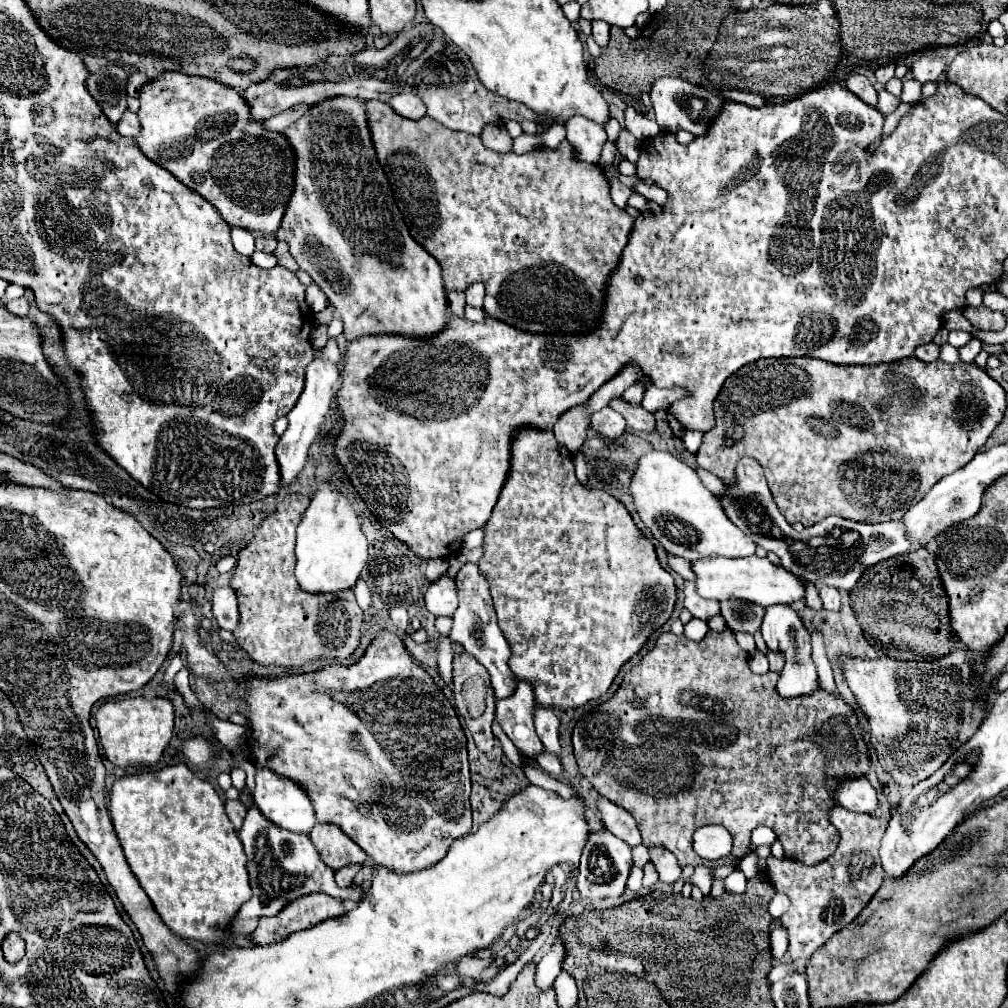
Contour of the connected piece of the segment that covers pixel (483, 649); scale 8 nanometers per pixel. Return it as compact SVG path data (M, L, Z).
M463 564L463 568L457 574L457 584L459 584L459 608L453 614L453 630L451 638L459 642L469 654L473 654L481 664L487 666L491 674L491 684L495 690L497 700L513 696L517 688L517 680L513 678L515 674L509 668L509 658L511 658L511 648L507 638L503 636L499 624L497 624L497 614L493 610L493 600L489 592L489 582L481 574L477 564Z

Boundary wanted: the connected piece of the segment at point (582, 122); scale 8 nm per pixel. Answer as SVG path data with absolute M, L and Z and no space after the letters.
M573 116L565 122L567 142L573 148L573 154L588 163L597 163L601 156L601 148L607 140L607 134L601 124L591 122L581 116Z

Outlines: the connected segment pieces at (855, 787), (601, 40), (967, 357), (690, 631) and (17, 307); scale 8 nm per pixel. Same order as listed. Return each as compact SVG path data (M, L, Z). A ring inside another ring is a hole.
M827 776L825 786L831 798L849 810L873 814L879 808L875 788L865 776L845 776L845 778Z
M597 20L597 22L593 22L593 38L595 38L595 42L599 44L599 46L607 46L607 42L609 42L609 24L605 24L605 22L601 22L601 20Z
M971 340L963 348L959 348L959 352L961 352L961 360L963 362L973 362L975 356L981 352L981 342L979 340Z
M691 618L687 624L685 624L685 636L689 638L689 640L701 640L705 634L709 632L709 628L707 628L707 622L705 620L697 620L697 618Z
M27 298L11 300L11 302L7 302L5 306L7 306L9 312L15 314L15 316L27 316L27 312L29 312L29 302L27 302Z

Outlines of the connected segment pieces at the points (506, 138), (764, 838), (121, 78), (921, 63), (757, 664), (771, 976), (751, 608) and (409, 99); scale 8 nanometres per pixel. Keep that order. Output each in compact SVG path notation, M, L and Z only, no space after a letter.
M501 124L501 126L485 126L485 130L481 134L481 140L493 152L509 152L511 146L513 146L513 138L509 136L505 124Z
M757 826L753 832L751 832L751 842L755 846L763 846L763 844L773 844L775 842L775 832L767 826Z
M101 68L85 80L89 94L113 124L117 124L117 118L127 110L127 76L123 68Z
M923 54L913 62L911 70L913 70L913 78L919 82L939 80L939 76L947 70L947 60L937 54Z
M759 652L751 654L751 656L749 656L749 668L751 668L751 672L767 672L767 670L769 670L769 660L767 660L767 656L763 656L763 654L759 654Z
M783 962L779 964L775 964L768 973L768 981L769 983L774 983L785 976L791 975L796 971L795 967L793 967L792 963Z
M723 600L719 602L721 616L733 632L757 632L763 620L763 608L753 602Z
M401 92L393 96L389 100L389 106L393 108L393 112L409 120L421 120L425 116L425 106L421 106L421 100L409 92Z

